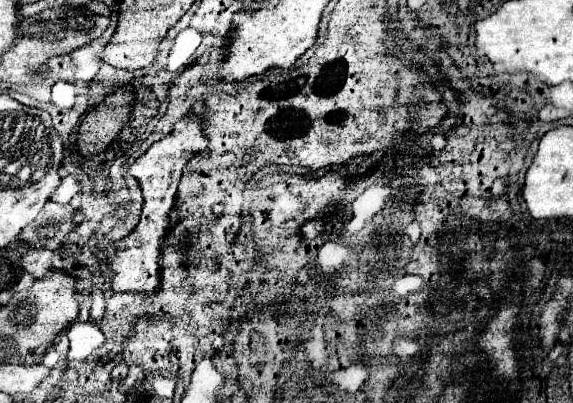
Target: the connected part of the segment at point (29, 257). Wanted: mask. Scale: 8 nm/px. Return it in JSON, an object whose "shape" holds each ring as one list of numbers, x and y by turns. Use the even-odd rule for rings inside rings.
{"shape":[[58,248,58,250,30,250,22,256,22,268,30,274,34,274,36,278,40,276,46,276,46,272,52,272,54,266,52,266,52,260,54,258,64,258,68,256,64,248]]}

